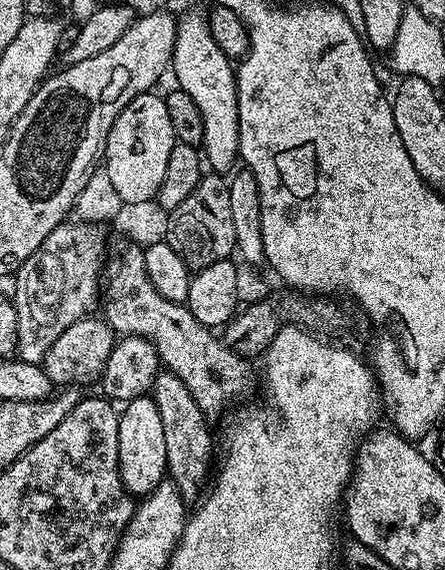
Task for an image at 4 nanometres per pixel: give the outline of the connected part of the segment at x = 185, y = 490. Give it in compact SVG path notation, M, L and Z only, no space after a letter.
M157 373L150 396L156 402L158 416L162 416L162 433L166 439L167 477L180 489L185 503L195 503L201 497L214 470L209 419L204 417L202 408L198 408L196 395L190 392L190 388L186 388L183 378L179 378L177 374Z

